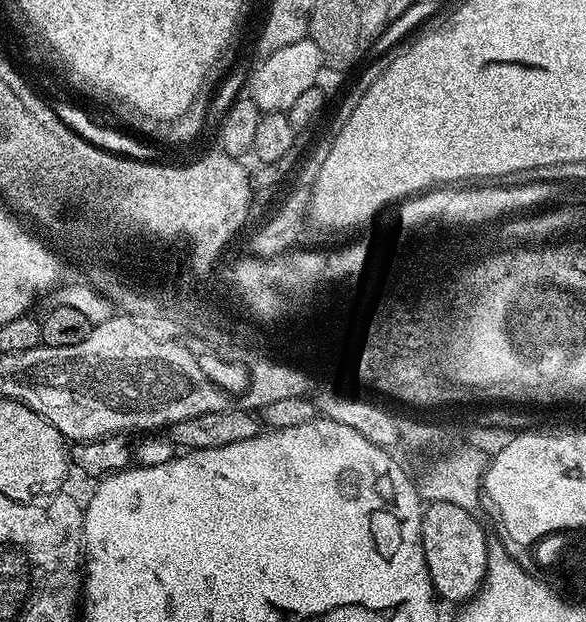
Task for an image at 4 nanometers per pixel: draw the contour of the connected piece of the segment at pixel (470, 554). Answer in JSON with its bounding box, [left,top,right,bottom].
[421,502,490,602]

